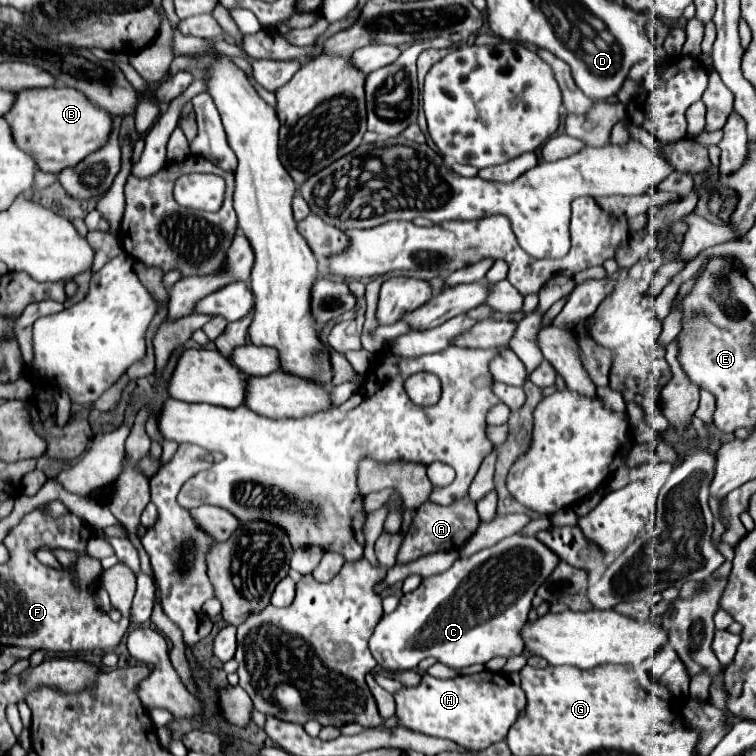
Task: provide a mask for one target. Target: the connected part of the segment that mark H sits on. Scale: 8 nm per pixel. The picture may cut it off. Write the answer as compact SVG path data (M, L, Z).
M483 670L481 674L471 674L471 676L457 676L457 678L449 678L449 680L441 680L441 678L433 678L429 674L423 674L423 680L419 686L413 688L403 688L395 694L395 702L397 702L397 724L413 730L413 732L421 732L433 738L443 738L443 740L451 740L455 744L459 744L465 750L485 750L491 744L503 740L511 728L511 724L517 720L517 714L525 708L525 692L515 686L503 672L491 672L491 670Z

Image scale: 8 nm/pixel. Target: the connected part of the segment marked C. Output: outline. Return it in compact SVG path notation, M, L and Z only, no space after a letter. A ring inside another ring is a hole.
M525 534L507 536L495 546L479 550L469 558L459 556L449 570L423 578L417 590L403 594L397 610L385 614L379 620L369 640L371 654L375 656L379 666L391 672L413 670L427 656L433 656L453 668L465 668L471 664L487 664L493 656L509 658L515 654L523 654L525 644L519 632L527 624L531 600L537 588L551 576L559 562L561 560L555 556L555 552L551 552L541 540Z

